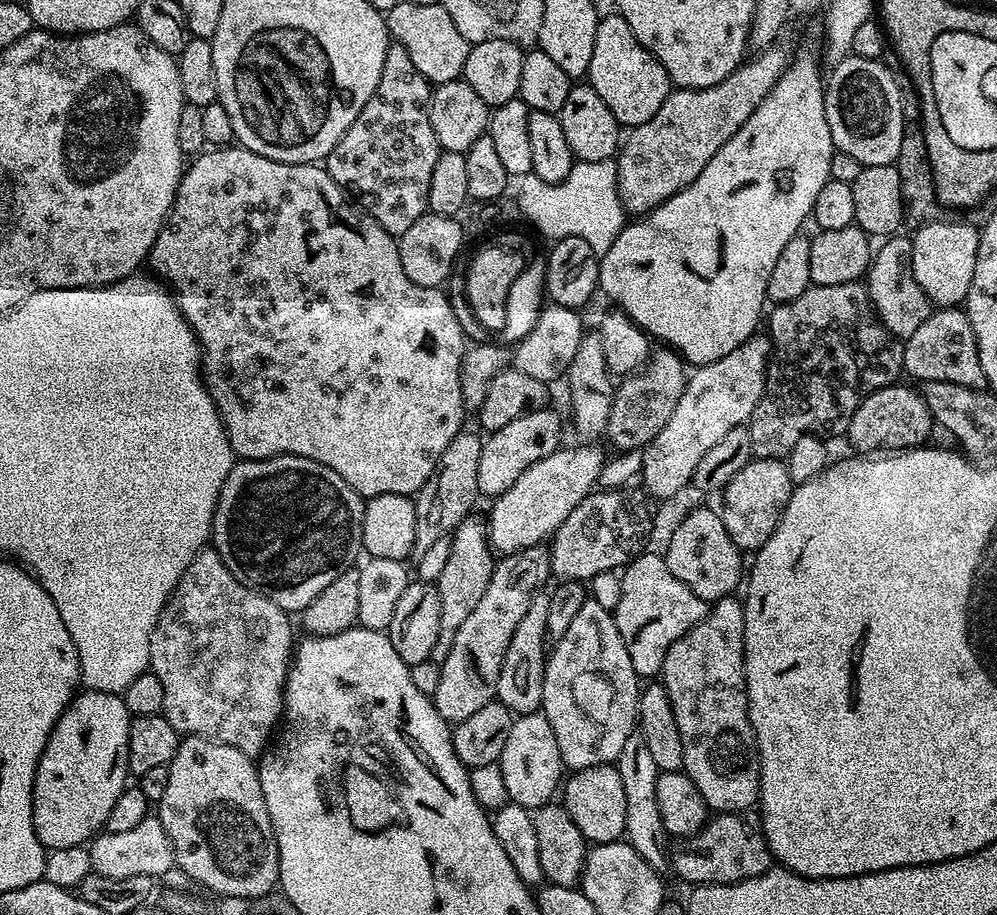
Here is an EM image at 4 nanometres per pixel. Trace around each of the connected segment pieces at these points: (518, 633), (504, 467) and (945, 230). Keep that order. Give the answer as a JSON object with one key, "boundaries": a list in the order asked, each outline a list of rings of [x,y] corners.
{"boundaries":[[[[547,591],[537,592],[526,609],[522,622],[518,622],[518,630],[514,630],[510,646],[506,646],[506,658],[502,658],[502,670],[498,674],[495,699],[503,703],[513,714],[532,714],[542,705],[546,649],[550,644],[546,618],[550,615],[551,601],[551,595]]],[[[551,407],[535,408],[532,412],[514,418],[514,422],[506,422],[502,430],[491,433],[484,440],[482,454],[478,458],[478,490],[480,496],[495,498],[501,496],[527,468],[534,466],[542,458],[554,454],[561,447],[560,416],[552,412]]],[[[941,218],[915,229],[912,241],[912,269],[918,286],[927,294],[933,305],[954,308],[963,305],[970,294],[970,282],[974,282],[974,266],[978,259],[980,232],[972,224],[959,224],[956,220]]]]}

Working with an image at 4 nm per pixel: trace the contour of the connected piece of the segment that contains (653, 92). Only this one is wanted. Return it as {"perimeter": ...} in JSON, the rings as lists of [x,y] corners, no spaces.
{"perimeter":[[[618,14],[601,15],[598,34],[594,34],[594,55],[590,58],[590,70],[586,80],[592,89],[610,106],[610,114],[622,126],[635,126],[650,122],[658,114],[658,106],[666,102],[670,81],[662,62],[634,38],[634,30]]]}

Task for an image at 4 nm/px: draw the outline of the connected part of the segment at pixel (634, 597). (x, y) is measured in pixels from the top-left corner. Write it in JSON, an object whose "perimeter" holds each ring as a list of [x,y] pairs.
{"perimeter":[[[646,552],[629,560],[623,569],[620,576],[621,600],[615,608],[614,615],[618,634],[622,634],[622,642],[626,642],[626,654],[630,654],[630,662],[637,676],[656,678],[663,673],[666,650],[670,650],[670,646],[674,646],[674,642],[678,642],[682,634],[686,634],[698,622],[702,622],[702,618],[708,614],[709,605],[702,598],[698,598],[698,594],[694,594],[694,590],[690,590],[686,582],[678,582],[678,578],[670,574],[663,555],[656,553],[655,556],[652,552]]]}

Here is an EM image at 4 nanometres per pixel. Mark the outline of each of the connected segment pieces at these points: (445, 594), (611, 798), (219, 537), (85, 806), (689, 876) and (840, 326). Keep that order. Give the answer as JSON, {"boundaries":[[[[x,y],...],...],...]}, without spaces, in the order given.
{"boundaries":[[[[469,518],[460,523],[452,533],[450,556],[442,569],[441,576],[435,586],[442,602],[442,626],[438,630],[438,642],[434,642],[432,660],[442,662],[446,654],[450,654],[450,646],[454,646],[454,634],[458,634],[458,626],[466,622],[466,617],[478,606],[482,594],[486,594],[486,586],[490,586],[490,578],[494,567],[494,553],[488,543],[488,525],[483,519]]],[[[611,764],[593,768],[577,768],[572,776],[563,781],[562,803],[564,809],[574,818],[574,826],[582,830],[585,840],[593,845],[610,844],[625,835],[626,826],[626,790],[622,790],[622,778],[619,770]]],[[[282,455],[265,460],[240,460],[233,463],[226,482],[222,482],[222,494],[218,494],[218,506],[212,519],[210,544],[238,582],[270,598],[282,611],[300,614],[338,574],[361,559],[364,505],[359,494],[342,482],[330,466],[322,466],[322,462]]],[[[91,690],[81,691],[58,718],[32,787],[34,830],[45,849],[87,845],[107,825],[118,794],[130,780],[129,719],[123,695]]],[[[755,811],[721,812],[713,815],[704,827],[692,836],[683,837],[684,852],[673,855],[671,867],[688,886],[737,884],[751,876],[760,876],[773,867],[772,851],[764,837],[760,817]]],[[[863,283],[813,284],[798,298],[775,305],[767,313],[766,328],[767,324],[775,363],[764,381],[764,397],[747,423],[753,457],[779,460],[803,436],[847,433],[861,402],[887,384],[897,383],[904,372],[904,345],[876,319]]]]}

